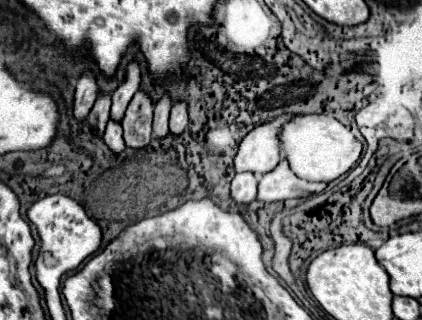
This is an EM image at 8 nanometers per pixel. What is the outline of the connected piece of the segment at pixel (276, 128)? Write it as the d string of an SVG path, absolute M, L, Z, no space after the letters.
M280 116L280 120L272 120L268 124L262 124L248 132L234 156L234 170L236 172L252 172L252 174L266 174L278 164L278 152L280 152L280 124L284 120L290 120L292 116Z

